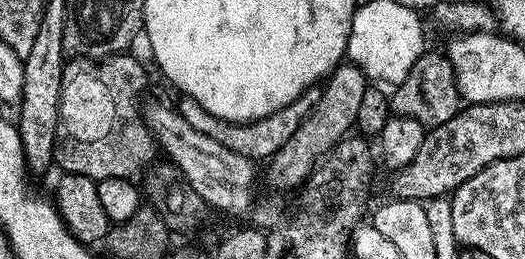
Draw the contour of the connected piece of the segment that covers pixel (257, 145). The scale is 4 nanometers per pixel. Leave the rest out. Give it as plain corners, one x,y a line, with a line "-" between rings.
320,87
308,88
302,96
295,98
295,102
283,106
283,110
275,110
275,114
267,114
267,118
252,120
250,124
236,124
223,118
215,118
211,110
203,110
203,106
190,96
181,96
175,107
183,114
183,118
187,118
193,129
199,130
199,134
207,134
207,138
219,142
219,146
227,146
227,150
235,150
235,154
243,154
254,162
260,162
272,158
295,135
295,130
299,130
299,122
303,122
303,118
311,114
315,102
319,102
320,97

